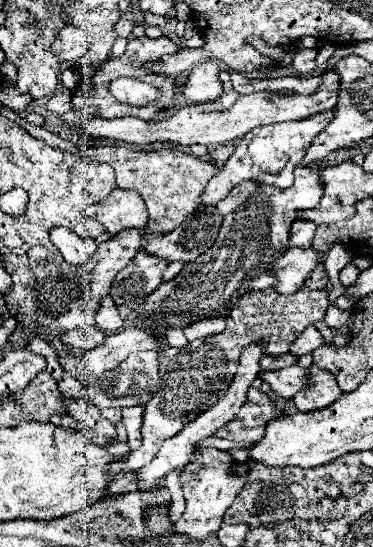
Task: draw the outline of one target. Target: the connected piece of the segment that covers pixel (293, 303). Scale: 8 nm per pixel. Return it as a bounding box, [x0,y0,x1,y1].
[109,286,327,478]

